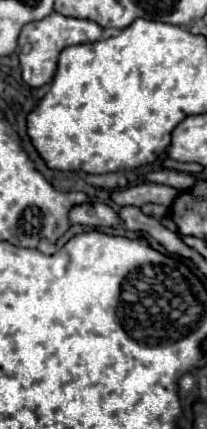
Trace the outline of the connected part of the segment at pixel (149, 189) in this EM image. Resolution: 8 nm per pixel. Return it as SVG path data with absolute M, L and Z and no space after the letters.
M138 183L130 185L126 189L116 189L110 193L110 199L116 205L138 205L142 207L144 203L160 203L164 207L172 207L174 199L180 195L180 189L158 185L158 183Z

